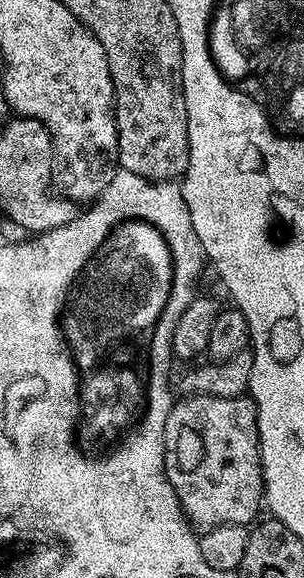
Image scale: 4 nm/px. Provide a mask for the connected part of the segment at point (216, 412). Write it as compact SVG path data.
M244 394L233 398L183 396L176 399L165 422L163 457L167 480L177 494L179 504L183 507L183 516L192 532L202 534L222 524L247 526L260 515L259 508L261 512L265 504L263 463L259 453L257 410L250 395Z

